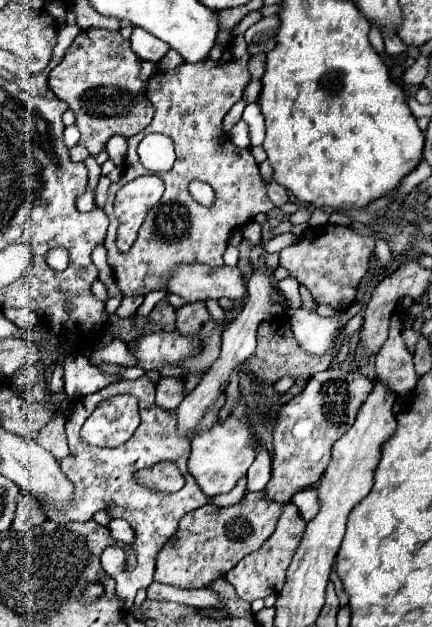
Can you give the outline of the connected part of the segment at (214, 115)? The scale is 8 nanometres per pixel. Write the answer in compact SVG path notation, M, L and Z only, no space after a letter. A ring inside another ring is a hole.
M238 35L226 47L218 63L210 59L202 63L184 63L174 71L158 71L150 77L148 99L156 109L154 119L142 133L128 139L126 169L120 181L110 185L108 201L104 205L109 219L106 235L108 263L122 295L146 295L154 289L160 289L164 279L168 277L168 269L174 269L182 263L204 263L210 267L222 267L222 255L226 251L230 231L250 223L258 213L274 209L272 201L266 197L266 187L250 149L238 149L230 143L228 135L222 133L224 115L234 103L242 99L242 93L250 83L248 61L250 53L246 49L244 35ZM148 133L164 133L172 137L176 145L176 163L168 173L162 173L166 191L162 195L162 201L158 201L158 205L152 207L146 215L136 243L130 251L120 253L116 247L119 224L114 213L116 191L128 181L148 173L136 153L138 143ZM196 179L208 183L214 189L216 199L210 207L198 205L192 199L188 185Z

